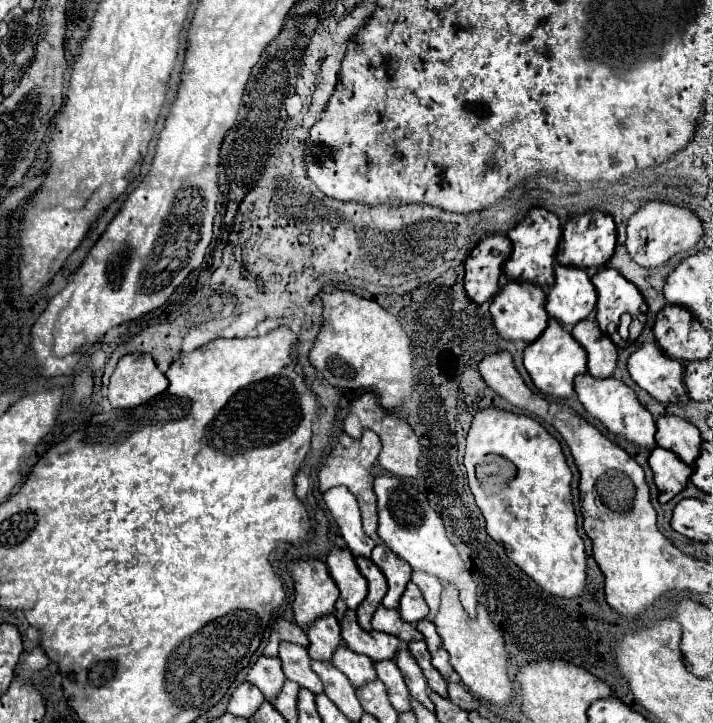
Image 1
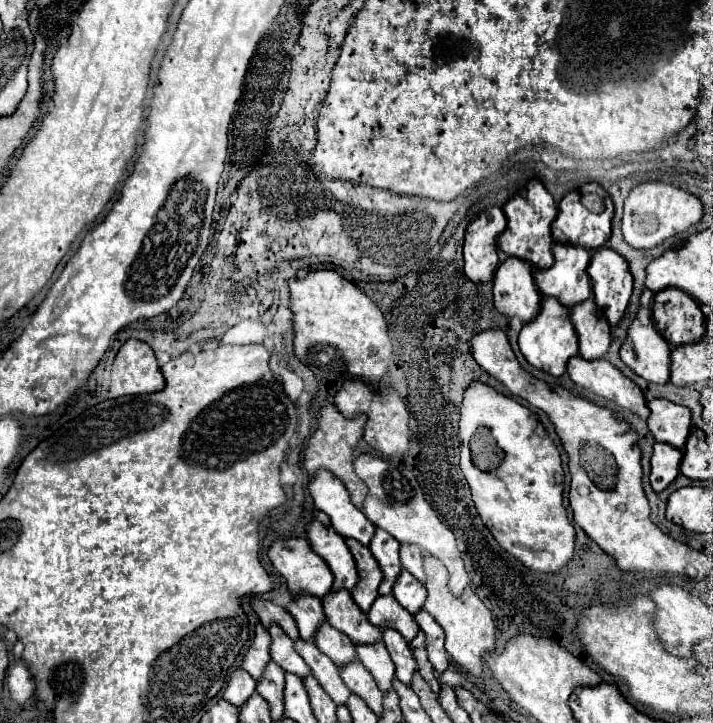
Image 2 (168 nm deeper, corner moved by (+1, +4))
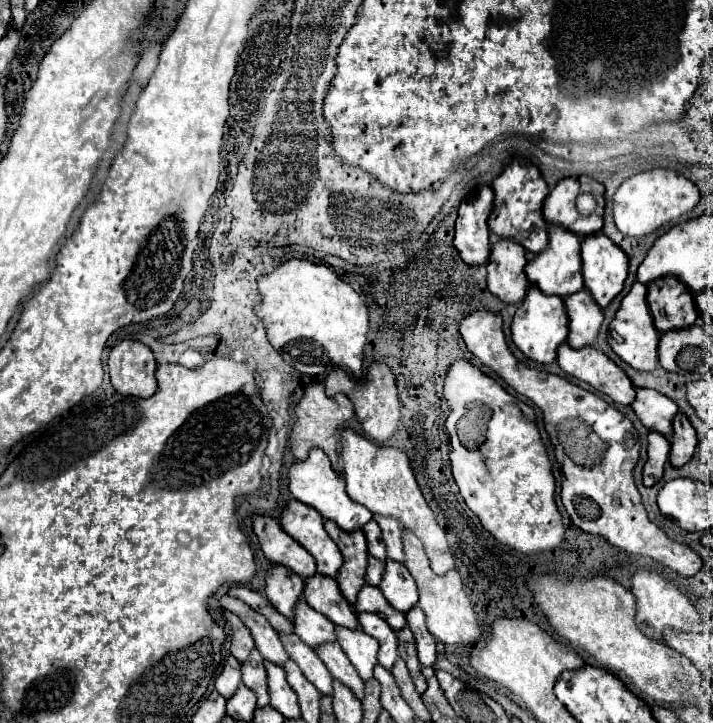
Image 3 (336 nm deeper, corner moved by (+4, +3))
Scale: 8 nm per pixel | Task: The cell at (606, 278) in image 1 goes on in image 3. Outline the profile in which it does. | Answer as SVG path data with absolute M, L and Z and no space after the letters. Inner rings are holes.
M589 235L581 243L581 259L583 259L583 279L585 287L591 291L593 299L601 309L605 309L623 289L623 281L627 279L627 255L605 235Z

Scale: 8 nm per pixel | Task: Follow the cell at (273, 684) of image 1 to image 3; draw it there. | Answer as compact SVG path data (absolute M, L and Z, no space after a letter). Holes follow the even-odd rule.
M227 613L227 615L225 615L225 621L227 621L229 627L231 627L231 643L233 643L233 645L231 645L231 653L233 653L233 657L235 657L237 661L245 663L245 661L249 659L251 649L255 647L255 641L253 641L249 629L245 627L245 623L243 623L237 615Z

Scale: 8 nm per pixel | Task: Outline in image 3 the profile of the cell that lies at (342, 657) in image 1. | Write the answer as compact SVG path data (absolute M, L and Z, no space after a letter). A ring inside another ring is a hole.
M305 601L297 605L293 625L295 625L295 635L299 635L301 641L313 649L325 643L337 643L335 625L325 615L309 607Z

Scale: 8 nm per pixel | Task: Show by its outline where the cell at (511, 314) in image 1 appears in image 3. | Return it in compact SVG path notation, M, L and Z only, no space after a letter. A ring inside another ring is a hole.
M499 241L493 245L487 263L487 287L503 303L519 305L529 289L525 277L525 249L515 241Z

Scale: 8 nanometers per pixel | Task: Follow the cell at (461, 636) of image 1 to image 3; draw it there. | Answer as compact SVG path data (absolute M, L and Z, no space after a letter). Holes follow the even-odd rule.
M407 529L403 531L403 545L405 545L405 567L417 581L417 587L419 587L419 603L417 605L425 611L429 631L441 643L447 643L447 645L477 643L483 637L483 631L481 631L477 615L471 607L471 601L463 591L463 581L461 581L459 573L453 569L445 577L435 575L429 567L429 559L425 557L425 549L423 549L421 541Z

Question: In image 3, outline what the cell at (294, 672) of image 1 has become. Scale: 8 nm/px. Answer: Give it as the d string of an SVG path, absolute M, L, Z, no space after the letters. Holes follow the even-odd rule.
M225 595L221 599L221 605L239 615L243 619L243 623L251 629L253 633L253 639L255 639L255 647L261 651L261 655L267 659L267 661L273 661L275 665L283 665L287 659L289 659L289 653L285 653L283 645L281 645L281 639L279 639L279 633L269 625L269 621L265 619L265 615L257 613L255 609L251 609L249 605L245 605L243 601L239 599L233 599L229 595Z

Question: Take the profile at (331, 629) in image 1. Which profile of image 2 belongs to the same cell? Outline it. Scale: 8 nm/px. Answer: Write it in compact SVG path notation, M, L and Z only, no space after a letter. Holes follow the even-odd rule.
M298 594L298 596L294 596L290 600L290 604L286 606L286 610L296 620L298 630L300 630L300 634L302 634L304 640L312 640L316 628L320 626L320 622L326 620L326 616L322 612L320 598L316 598L316 596Z

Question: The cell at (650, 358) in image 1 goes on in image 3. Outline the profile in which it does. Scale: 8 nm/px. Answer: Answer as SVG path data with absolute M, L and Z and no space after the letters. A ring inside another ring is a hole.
M635 283L629 291L629 295L623 299L615 319L609 327L609 345L611 349L633 369L637 371L655 371L657 369L657 345L659 345L659 331L655 329L651 321L651 313L647 307L647 287L641 283Z

